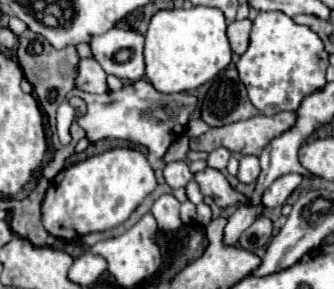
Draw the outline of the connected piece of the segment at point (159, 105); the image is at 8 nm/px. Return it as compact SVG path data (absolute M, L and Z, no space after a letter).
M137 80L129 86L123 86L119 92L105 94L87 94L81 90L73 90L71 96L81 96L87 102L87 114L79 116L79 126L87 132L91 142L113 138L125 140L129 144L139 144L147 148L147 160L153 170L161 170L165 166L163 156L171 142L185 134L187 122L191 114L197 110L199 100L193 94L163 94L153 88L147 80Z

